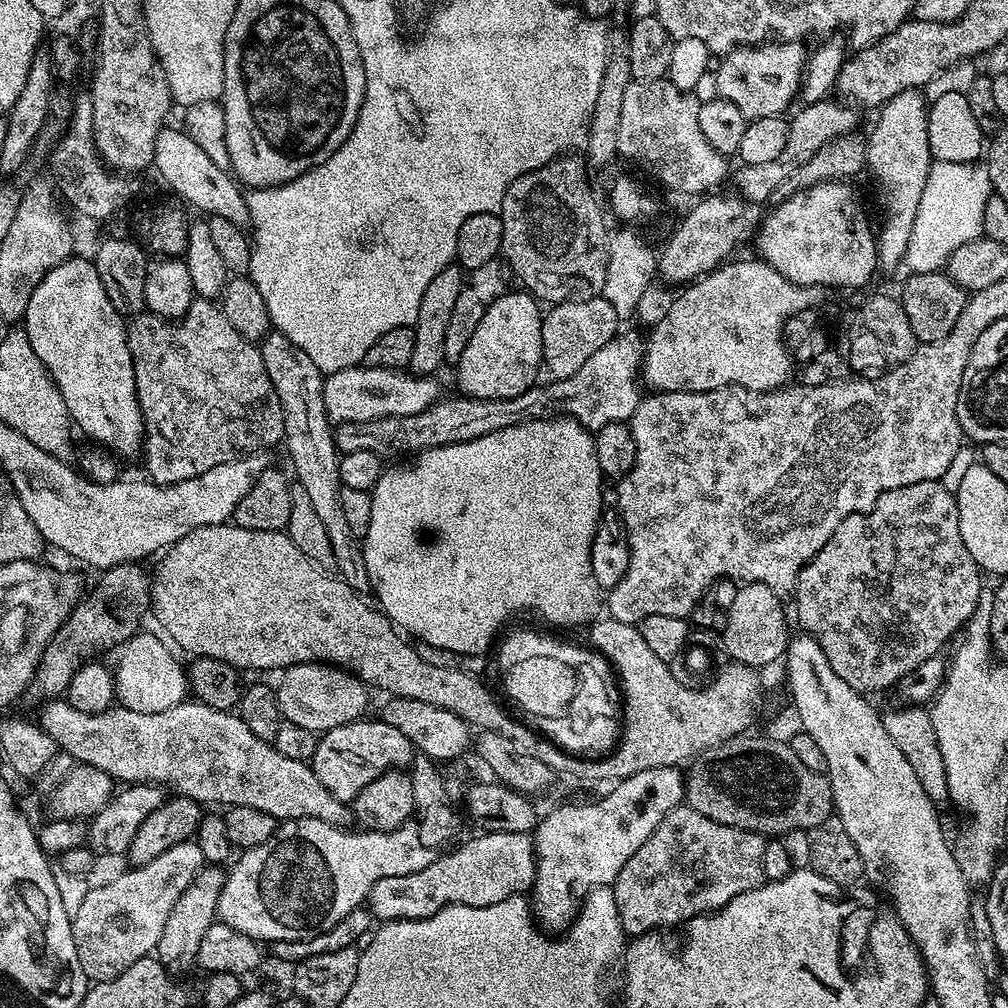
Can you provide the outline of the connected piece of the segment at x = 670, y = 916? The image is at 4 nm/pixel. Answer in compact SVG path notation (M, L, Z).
M687 806L670 810L670 814L658 822L654 834L634 850L630 862L622 866L618 878L610 886L614 902L618 902L618 918L625 933L635 938L647 932L675 929L690 918L717 912L726 906L726 902L738 898L738 894L746 894L746 890L754 890L765 883L762 870L764 841L765 837L758 832L714 822L714 818L706 818L706 814L698 814L698 810Z

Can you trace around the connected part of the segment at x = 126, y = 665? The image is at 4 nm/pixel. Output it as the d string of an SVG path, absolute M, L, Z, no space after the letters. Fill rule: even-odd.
M140 630L121 644L115 653L115 656L117 655L116 664L114 663L115 699L119 707L142 714L158 714L158 710L170 710L170 706L178 706L189 699L190 689L185 665L183 663L180 665L176 661L177 653L163 639L161 640L152 632Z

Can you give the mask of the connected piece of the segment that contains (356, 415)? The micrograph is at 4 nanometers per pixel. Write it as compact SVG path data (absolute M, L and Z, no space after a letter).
M357 366L329 372L324 378L324 401L333 425L361 424L387 416L413 416L441 399L440 384L432 376L418 376L408 370Z

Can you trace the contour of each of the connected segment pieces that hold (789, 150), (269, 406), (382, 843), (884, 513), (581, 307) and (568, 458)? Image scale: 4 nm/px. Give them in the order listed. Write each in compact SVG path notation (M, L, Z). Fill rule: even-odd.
M825 98L813 104L804 104L801 112L788 120L786 147L782 149L782 154L778 154L778 158L774 158L774 162L739 165L740 169L736 172L735 191L743 196L749 205L760 204L763 200L770 199L779 188L783 189L787 185L790 174L794 174L798 166L806 166L806 162L810 162L810 158L814 158L814 154L818 154L822 146L834 142L839 136L847 136L857 131L857 109L851 103L832 99Z
M196 298L196 299L193 299L193 302L192 302L192 305L191 305L191 306L190 306L190 310L186 310L186 314L185 314L185 315L184 315L184 316L181 316L181 317L180 317L180 319L178 319L178 320L163 320L163 319L162 319L162 317L160 317L160 316L153 316L153 315L152 315L152 313L151 313L151 312L149 312L149 311L147 311L147 310L145 310L145 311L143 311L143 312L141 312L141 313L139 313L139 314L137 314L137 315L135 315L135 316L133 316L133 317L131 317L131 319L129 319L129 320L128 320L128 321L127 321L127 324L126 324L126 327L127 327L127 330L128 330L128 345L129 345L129 346L130 346L130 358L131 358L131 359L132 359L132 361L133 361L133 362L134 362L134 378L135 378L135 379L136 379L136 393L137 393L137 394L138 394L138 398L139 398L139 399L140 399L140 409L141 409L141 410L142 410L142 414L143 414L143 415L144 415L144 447L143 447L143 449L142 449L142 457L143 457L143 456L144 456L144 468L145 468L145 470L146 470L146 471L148 471L148 472L145 472L145 473L146 473L146 476L147 476L147 479L149 479L149 480L151 480L151 481L152 481L152 483L153 483L153 484L166 484L166 485L170 485L170 484L177 484L177 483L178 483L178 482L186 482L186 478L194 478L194 477L195 477L195 476L201 476L201 475L202 475L202 474L206 474L206 470L214 470L214 466L222 466L222 462L230 462L230 461L231 461L231 460L238 460L238 459L241 459L241 458L243 458L243 457L246 457L246 456L250 456L250 455L253 455L253 454L256 454L256 453L259 453L259 452L260 452L260 451L261 451L261 450L268 450L268 449L264 449L264 448L272 448L272 447L274 447L274 446L275 446L275 444L277 444L277 445L279 445L279 444L280 444L280 443L281 443L281 441L283 441L283 439L284 439L284 415L283 415L283 414L282 414L282 402L278 402L278 394L277 394L277 393L276 393L276 391L275 391L275 390L274 390L274 382L270 382L270 374L266 374L266 362L262 362L262 354L261 354L261 353L260 353L260 349L259 349L259 347L257 347L257 345L256 345L256 344L255 344L255 343L253 343L253 341L251 341L251 340L247 340L247 339L246 339L246 337L244 337L244 336L243 336L243 335L242 335L242 334L238 334L238 330L234 330L234 325L233 325L233 324L231 324L231 322L230 322L230 318L226 318L226 314L225 314L225 313L224 313L224 309L223 309L223 307L221 307L221 305L220 305L220 304L219 304L219 303L217 303L217 301L216 301L216 300L201 300L201 299L199 299L199 298Z
M313 816L285 819L276 833L262 842L262 846L239 853L240 861L227 873L218 898L216 915L219 923L234 926L234 930L257 942L305 940L330 930L337 922L342 922L350 910L361 907L367 901L374 882L426 870L434 859L433 849L422 846L415 823L403 824L398 830L389 832L352 831L337 828Z
M927 480L926 482L914 482L914 486L898 486L898 490L886 490L874 502L874 506L868 512L855 512L850 514L830 534L830 542L810 558L808 564L802 566L802 570L796 579L796 616L800 619L800 624L807 635L812 636L822 646L822 654L830 662L830 670L846 682L855 692L873 694L879 688L888 688L899 685L900 680L906 674L910 674L926 658L937 655L941 651L940 647L964 628L968 620L976 612L976 607L980 601L982 585L980 585L982 573L980 567L970 558L970 550L966 550L966 542L962 542L962 534L958 526L958 506L956 505L956 493L946 490L946 486L939 480Z
M592 294L589 300L569 298L561 304L551 305L542 316L543 367L553 381L570 378L597 350L618 335L622 320L615 313L614 306L603 295Z
M567 414L523 420L518 426L506 426L506 430L494 430L494 434L486 434L470 442L415 453L407 462L397 464L400 464L397 468L385 467L371 490L370 530L362 538L366 574L372 584L371 595L376 596L375 603L379 611L383 612L397 629L403 630L409 637L417 636L415 639L422 644L458 650L458 654L484 654L488 652L487 648L491 646L492 639L494 644L497 639L496 631L507 622L508 616L522 611L523 608L533 608L538 615L545 616L552 624L588 626L601 615L602 590L594 578L590 552L596 527L602 519L606 477L600 470L595 435L589 429L583 428Z

